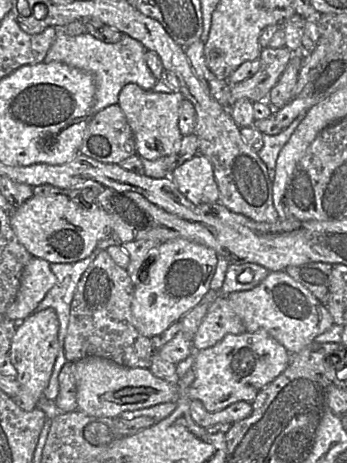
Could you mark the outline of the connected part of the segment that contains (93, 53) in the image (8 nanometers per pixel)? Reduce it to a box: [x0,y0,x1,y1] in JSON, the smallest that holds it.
[42,29,158,115]

